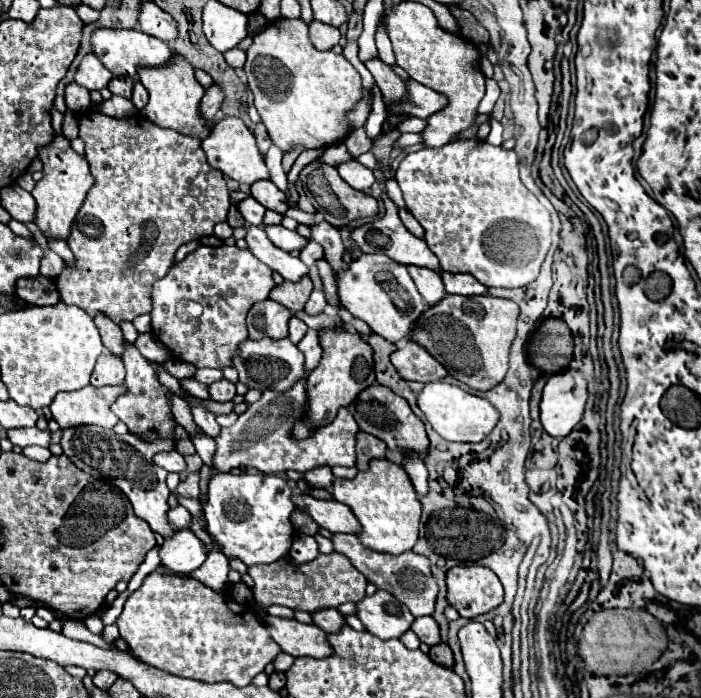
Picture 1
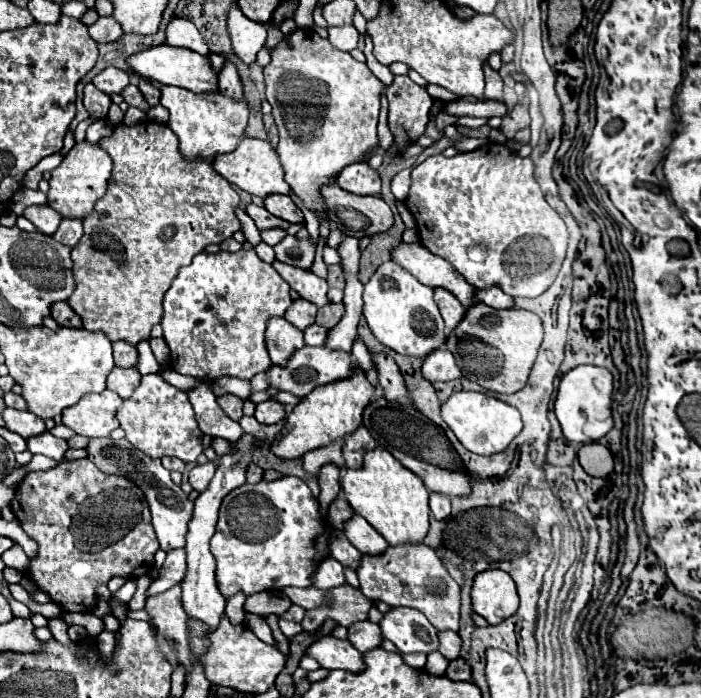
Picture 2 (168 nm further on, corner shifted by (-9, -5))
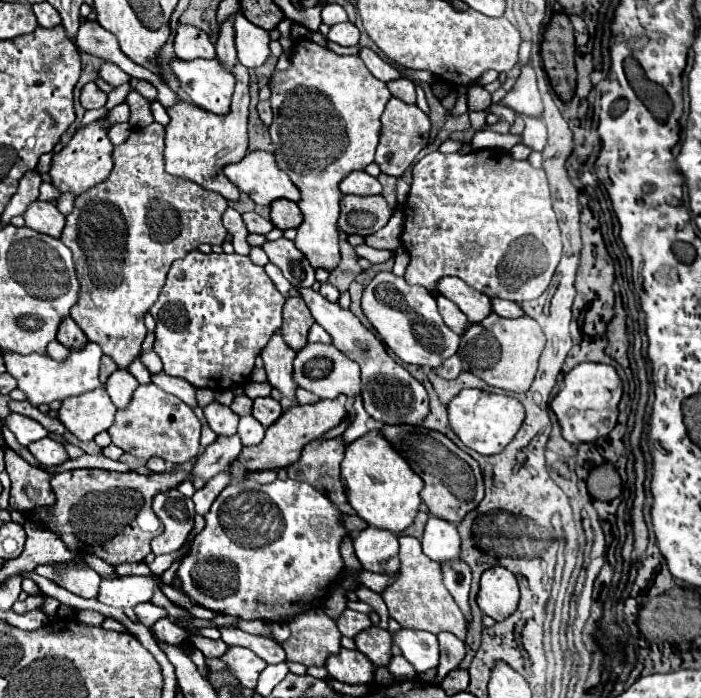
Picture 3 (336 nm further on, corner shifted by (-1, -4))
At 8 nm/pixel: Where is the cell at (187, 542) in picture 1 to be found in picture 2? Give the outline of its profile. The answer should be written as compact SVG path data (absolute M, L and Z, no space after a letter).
M179 548L179 550L173 550L173 552L167 552L167 560L165 564L161 566L159 570L159 576L151 582L151 586L147 588L145 596L155 596L155 594L161 594L169 588L173 588L175 584L179 584L185 576L185 550Z

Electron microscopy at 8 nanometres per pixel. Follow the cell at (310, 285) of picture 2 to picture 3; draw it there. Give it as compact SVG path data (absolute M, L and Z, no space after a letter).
M295 287L295 289L301 293L303 301L311 309L313 319L331 335L333 345L341 353L349 355L349 359L359 363L361 381L363 381L361 393L363 393L363 403L365 403L367 413L379 423L421 425L429 413L429 397L427 397L425 387L417 379L413 379L401 365L393 361L393 357L383 347L383 343L369 329L365 329L361 321L349 309L341 309L337 303L327 301L319 291L311 287Z

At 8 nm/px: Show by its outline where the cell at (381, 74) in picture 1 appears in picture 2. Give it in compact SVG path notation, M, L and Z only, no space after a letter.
M395 76L395 82L387 86L387 100L393 146L385 152L395 158L403 156L403 152L425 134L433 98L409 76Z

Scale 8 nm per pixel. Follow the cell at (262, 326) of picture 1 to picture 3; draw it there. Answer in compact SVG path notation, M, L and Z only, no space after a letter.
M273 333L269 343L265 345L265 349L261 351L263 363L265 363L265 373L267 373L267 381L281 391L281 395L285 399L289 399L291 403L295 401L295 389L297 383L293 381L291 373L293 373L293 359L295 359L295 351L289 349L283 343L283 337L279 333Z

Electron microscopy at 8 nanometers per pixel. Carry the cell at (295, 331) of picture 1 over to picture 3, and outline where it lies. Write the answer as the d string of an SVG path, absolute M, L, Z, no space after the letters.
M313 325L311 329L309 329L309 335L307 335L307 339L309 339L309 343L331 343L331 337L329 337L329 333L321 327L321 325Z

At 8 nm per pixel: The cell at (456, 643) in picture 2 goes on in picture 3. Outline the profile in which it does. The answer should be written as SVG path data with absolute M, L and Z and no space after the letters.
M439 633L439 649L441 649L441 659L437 667L437 677L443 679L451 669L455 669L461 659L465 657L465 645L461 639L457 639L453 633Z

